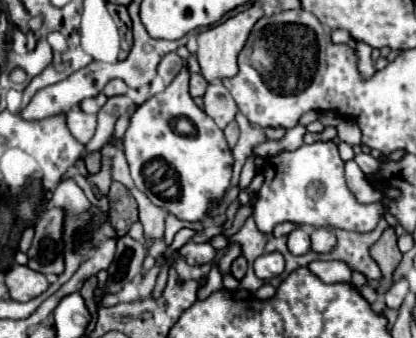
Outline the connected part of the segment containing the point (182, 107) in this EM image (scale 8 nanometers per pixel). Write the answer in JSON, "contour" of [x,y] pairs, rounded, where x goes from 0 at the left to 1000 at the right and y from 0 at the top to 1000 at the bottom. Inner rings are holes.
{"contour":[[[450,192],[392,275],[329,317],[296,429],[325,553],[353,571],[368,607],[425,648],[488,660],[541,595],[560,512],[560,453],[517,358],[464,305]]]}

